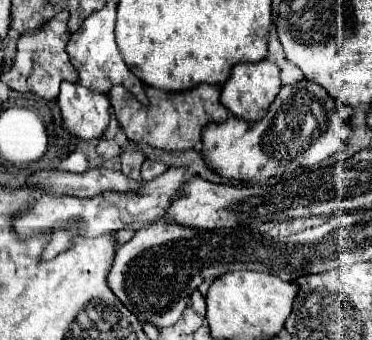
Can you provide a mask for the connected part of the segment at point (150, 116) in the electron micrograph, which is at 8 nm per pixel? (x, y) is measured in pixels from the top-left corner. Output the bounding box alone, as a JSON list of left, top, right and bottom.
[109,85,229,151]

